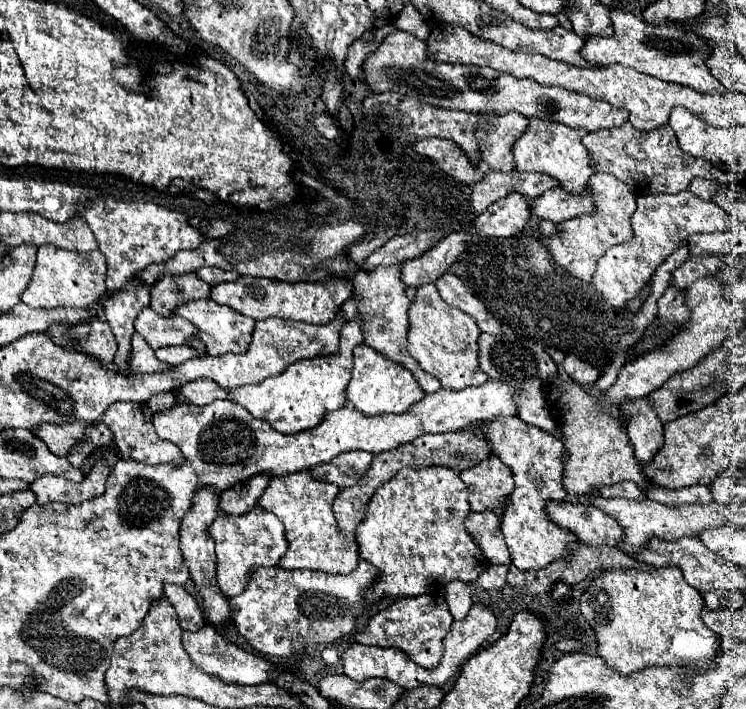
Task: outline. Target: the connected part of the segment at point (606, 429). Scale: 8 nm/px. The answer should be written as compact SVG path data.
M558 373L550 377L546 401L554 417L558 417L558 429L560 439L568 451L568 457L564 459L564 489L568 497L586 499L596 489L604 485L614 485L620 481L634 481L640 489L644 489L648 499L654 499L662 505L684 505L684 503L710 503L712 495L706 485L690 485L684 489L666 489L658 487L644 475L640 463L634 459L632 445L626 435L626 427L620 423L618 417L614 417L596 395L592 395L584 385L572 381L564 373Z

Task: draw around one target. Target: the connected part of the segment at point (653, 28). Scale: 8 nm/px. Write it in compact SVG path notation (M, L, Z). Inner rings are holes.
M612 9L612 27L614 35L612 37L588 37L582 47L582 57L588 63L594 65L612 65L620 63L624 67L632 67L640 73L652 75L660 81L666 83L678 83L678 85L688 85L700 93L710 93L710 91L722 91L724 87L712 77L710 69L706 67L706 57L710 55L710 47L706 41L686 29L680 29L678 25L666 23L666 25L652 25L644 23L640 17L634 13L626 13L622 9Z

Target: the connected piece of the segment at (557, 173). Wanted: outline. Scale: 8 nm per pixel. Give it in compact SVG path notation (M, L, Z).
M532 117L528 131L516 141L512 148L515 165L520 172L546 173L554 179L558 179L558 185L566 193L580 195L584 191L584 185L588 177L594 173L592 169L592 155L582 145L582 137L586 135L586 129L572 129L560 123L542 121Z

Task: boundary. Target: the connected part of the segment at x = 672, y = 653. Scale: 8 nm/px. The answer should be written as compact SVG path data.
M680 567L652 571L608 569L588 583L580 597L580 611L596 631L600 657L618 673L630 675L648 665L706 669L714 663L720 639L700 619L704 601L690 587Z

